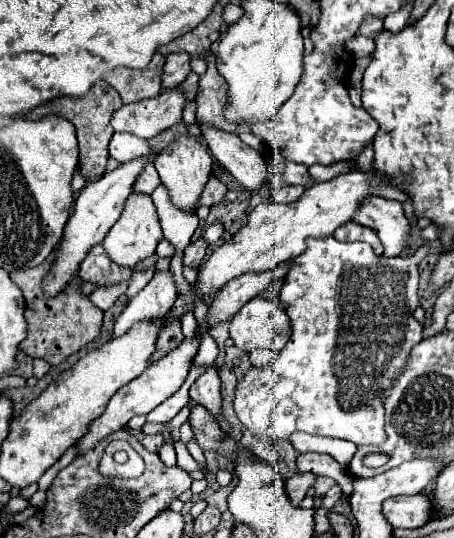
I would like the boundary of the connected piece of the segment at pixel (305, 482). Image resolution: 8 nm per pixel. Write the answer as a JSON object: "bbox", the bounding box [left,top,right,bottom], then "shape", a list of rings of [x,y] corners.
{"bbox":[285,472,317,506],"shape":[[[297,472],[293,478],[289,478],[287,482],[285,482],[285,486],[287,486],[287,496],[291,496],[291,502],[295,502],[295,506],[299,506],[299,502],[303,500],[303,496],[307,494],[307,490],[311,488],[311,486],[315,486],[315,482],[317,482],[317,474],[311,474],[311,472]]]}

